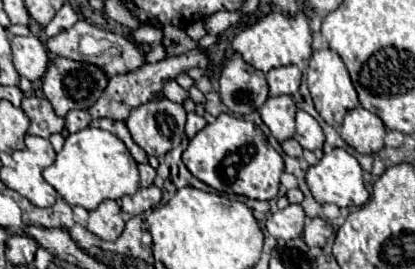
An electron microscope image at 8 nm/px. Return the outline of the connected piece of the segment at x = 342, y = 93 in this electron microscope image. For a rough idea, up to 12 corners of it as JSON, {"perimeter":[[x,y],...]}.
{"perimeter":[[332,49],[314,51],[306,69],[320,117],[340,127],[358,107],[348,69]]}

